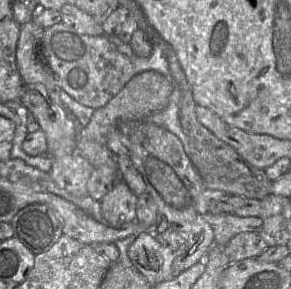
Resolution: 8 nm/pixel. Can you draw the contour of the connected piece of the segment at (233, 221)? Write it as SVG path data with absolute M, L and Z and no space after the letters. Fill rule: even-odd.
M212 214L203 215L205 221L212 227L216 245L226 246L237 234L242 232L259 233L263 221L260 216L241 217L234 214Z

